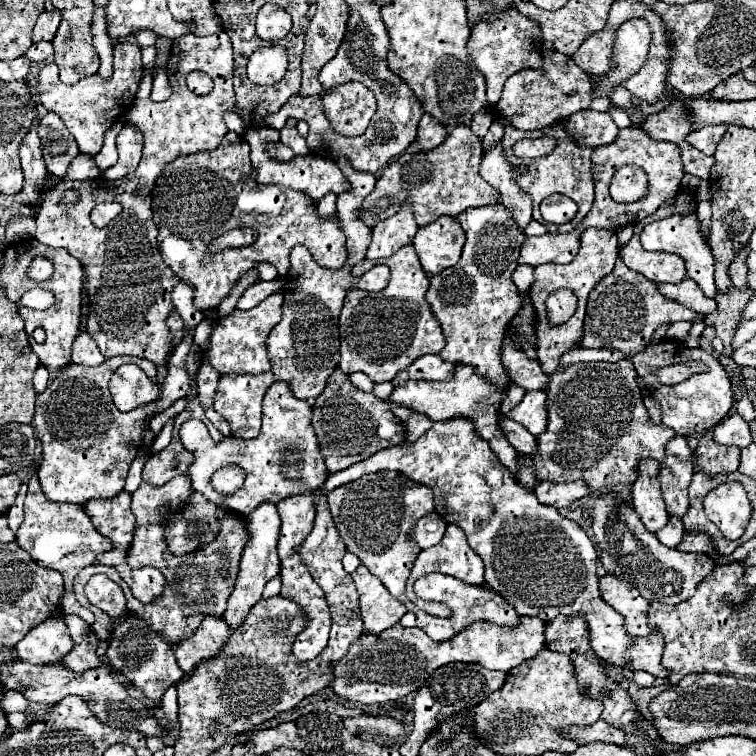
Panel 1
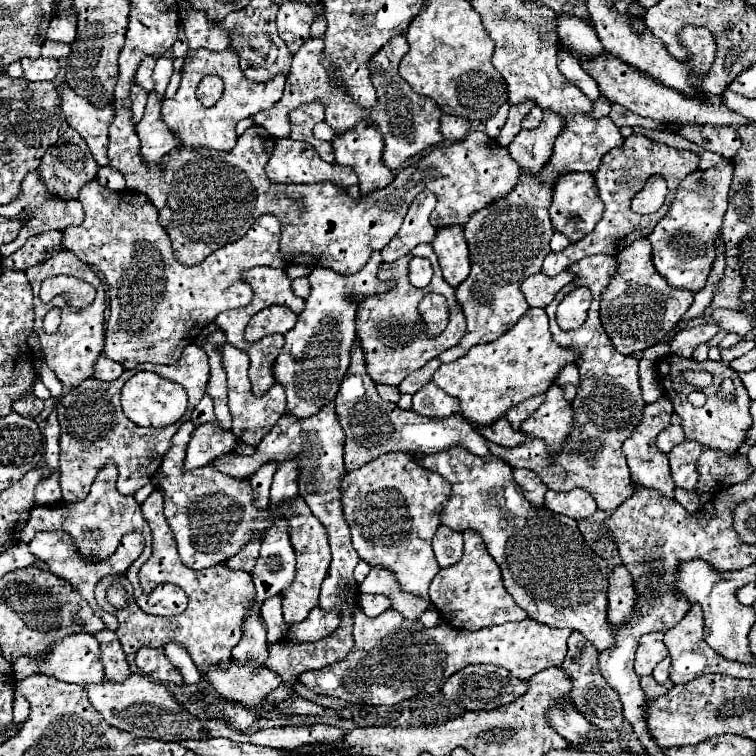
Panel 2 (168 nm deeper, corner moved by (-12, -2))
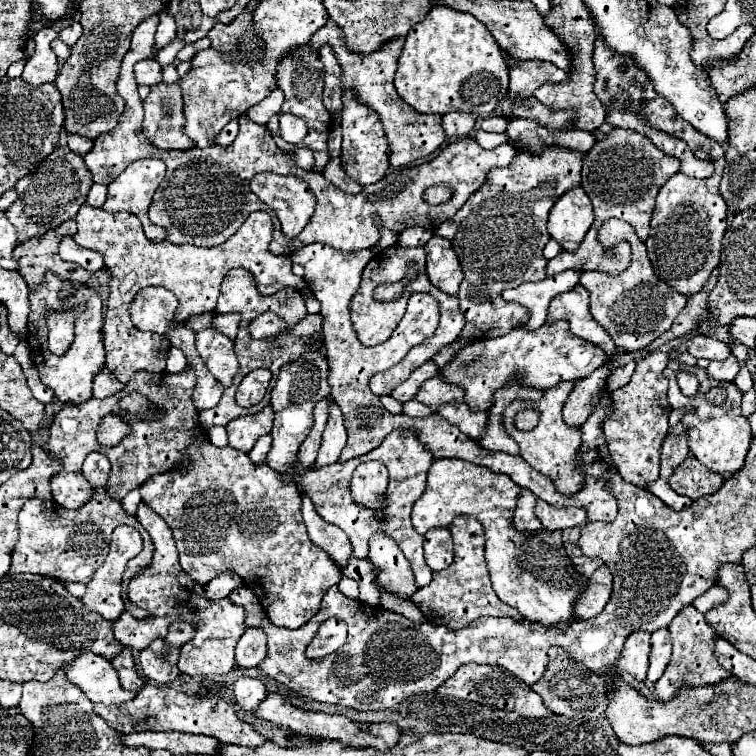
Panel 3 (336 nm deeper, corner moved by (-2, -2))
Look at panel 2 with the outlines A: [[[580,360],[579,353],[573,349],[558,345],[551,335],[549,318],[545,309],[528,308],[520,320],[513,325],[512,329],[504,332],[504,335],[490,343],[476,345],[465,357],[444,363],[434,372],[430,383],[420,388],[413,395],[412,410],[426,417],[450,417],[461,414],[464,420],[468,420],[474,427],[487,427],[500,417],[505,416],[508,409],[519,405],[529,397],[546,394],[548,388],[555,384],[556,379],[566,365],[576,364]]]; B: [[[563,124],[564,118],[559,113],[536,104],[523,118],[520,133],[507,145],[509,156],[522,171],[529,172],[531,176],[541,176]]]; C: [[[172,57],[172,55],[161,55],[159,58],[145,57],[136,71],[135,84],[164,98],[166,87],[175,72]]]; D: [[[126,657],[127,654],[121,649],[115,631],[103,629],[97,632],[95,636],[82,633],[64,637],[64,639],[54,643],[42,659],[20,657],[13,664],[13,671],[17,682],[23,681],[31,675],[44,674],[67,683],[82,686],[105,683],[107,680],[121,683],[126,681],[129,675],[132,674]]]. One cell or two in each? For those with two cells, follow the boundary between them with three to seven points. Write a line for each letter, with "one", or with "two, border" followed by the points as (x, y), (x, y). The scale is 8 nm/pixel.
A: two, border (430, 380), (459, 401), (460, 412)
B: two, border (543, 108), (542, 118), (535, 128), (521, 129)
C: two, border (157, 58), (152, 71), (155, 84), (153, 91)
D: two, border (95, 636), (100, 647), (100, 660), (106, 680)

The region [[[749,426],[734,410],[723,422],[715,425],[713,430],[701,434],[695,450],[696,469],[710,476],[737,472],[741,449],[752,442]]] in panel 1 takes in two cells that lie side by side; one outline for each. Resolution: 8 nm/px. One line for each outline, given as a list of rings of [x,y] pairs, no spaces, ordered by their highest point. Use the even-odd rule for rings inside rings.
[[[734,410],[731,415],[723,419],[723,422],[719,422],[713,427],[713,430],[710,431],[711,437],[721,445],[742,449],[748,447],[752,442],[749,426],[746,420]]]
[[[711,432],[701,434],[696,447],[695,466],[706,475],[731,474],[737,472],[740,464],[741,449],[735,446],[721,445],[711,437]]]

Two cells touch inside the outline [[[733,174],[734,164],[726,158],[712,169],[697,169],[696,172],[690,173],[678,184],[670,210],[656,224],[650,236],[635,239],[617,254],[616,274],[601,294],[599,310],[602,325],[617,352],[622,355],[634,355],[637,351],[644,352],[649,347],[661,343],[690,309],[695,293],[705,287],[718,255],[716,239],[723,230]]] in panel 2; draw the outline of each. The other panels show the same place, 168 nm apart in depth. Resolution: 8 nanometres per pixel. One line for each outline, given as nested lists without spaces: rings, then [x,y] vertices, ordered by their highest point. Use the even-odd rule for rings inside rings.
[[[726,158],[712,169],[697,169],[696,172],[690,173],[678,184],[666,216],[656,224],[656,228],[647,237],[652,244],[656,272],[660,273],[671,287],[692,293],[697,293],[705,287],[718,255],[716,239],[723,230],[733,174],[734,164]]]
[[[635,239],[631,245],[616,256],[616,274],[601,294],[599,310],[605,332],[622,355],[634,355],[661,343],[662,339],[677,327],[682,316],[690,309],[695,293],[671,287],[656,272],[653,264],[653,250],[649,239]]]

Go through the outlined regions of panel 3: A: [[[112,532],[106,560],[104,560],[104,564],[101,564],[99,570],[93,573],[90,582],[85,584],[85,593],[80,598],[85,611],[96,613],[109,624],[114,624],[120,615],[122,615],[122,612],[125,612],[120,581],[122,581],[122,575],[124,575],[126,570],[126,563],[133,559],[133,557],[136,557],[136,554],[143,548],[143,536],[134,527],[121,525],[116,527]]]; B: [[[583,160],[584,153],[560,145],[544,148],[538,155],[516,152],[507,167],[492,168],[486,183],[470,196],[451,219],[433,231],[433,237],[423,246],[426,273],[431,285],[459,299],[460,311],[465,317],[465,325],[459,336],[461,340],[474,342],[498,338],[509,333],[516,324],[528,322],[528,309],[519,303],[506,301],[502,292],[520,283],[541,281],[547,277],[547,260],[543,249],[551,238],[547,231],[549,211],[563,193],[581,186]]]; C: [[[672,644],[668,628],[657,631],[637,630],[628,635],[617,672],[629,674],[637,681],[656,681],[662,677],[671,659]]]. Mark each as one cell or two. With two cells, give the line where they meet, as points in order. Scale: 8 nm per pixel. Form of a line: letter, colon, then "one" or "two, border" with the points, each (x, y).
A: one
B: two, border (433, 234), (445, 237), (450, 242), (457, 257), (463, 275), (458, 286), (457, 295)
C: two, border (651, 632), (649, 655), (646, 678)

